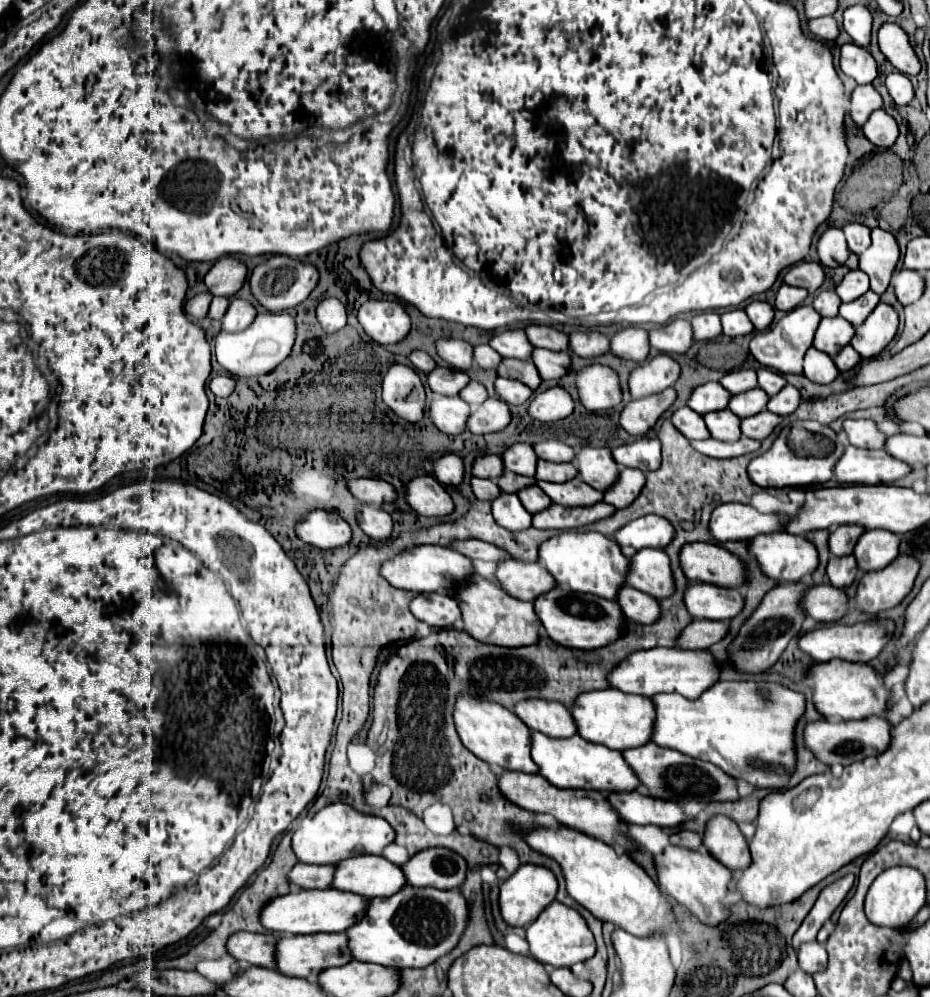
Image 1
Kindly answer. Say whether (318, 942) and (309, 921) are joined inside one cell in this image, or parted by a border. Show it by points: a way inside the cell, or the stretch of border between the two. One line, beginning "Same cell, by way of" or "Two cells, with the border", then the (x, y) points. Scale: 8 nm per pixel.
Two cells, with the border (283, 935), (347, 932)

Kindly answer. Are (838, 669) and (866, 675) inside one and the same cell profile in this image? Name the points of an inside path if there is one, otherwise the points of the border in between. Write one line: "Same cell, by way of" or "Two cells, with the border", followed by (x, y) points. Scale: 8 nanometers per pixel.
Same cell, by way of (852, 668)

